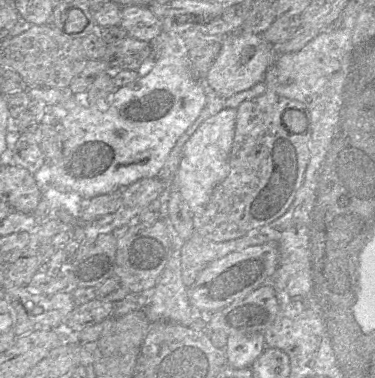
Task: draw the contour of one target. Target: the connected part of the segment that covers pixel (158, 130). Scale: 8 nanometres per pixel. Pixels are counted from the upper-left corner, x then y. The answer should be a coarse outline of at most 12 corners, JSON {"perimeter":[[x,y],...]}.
{"perimeter":[[164,32],[106,111],[69,87],[51,185],[84,199],[156,178],[206,104],[186,41]]}

